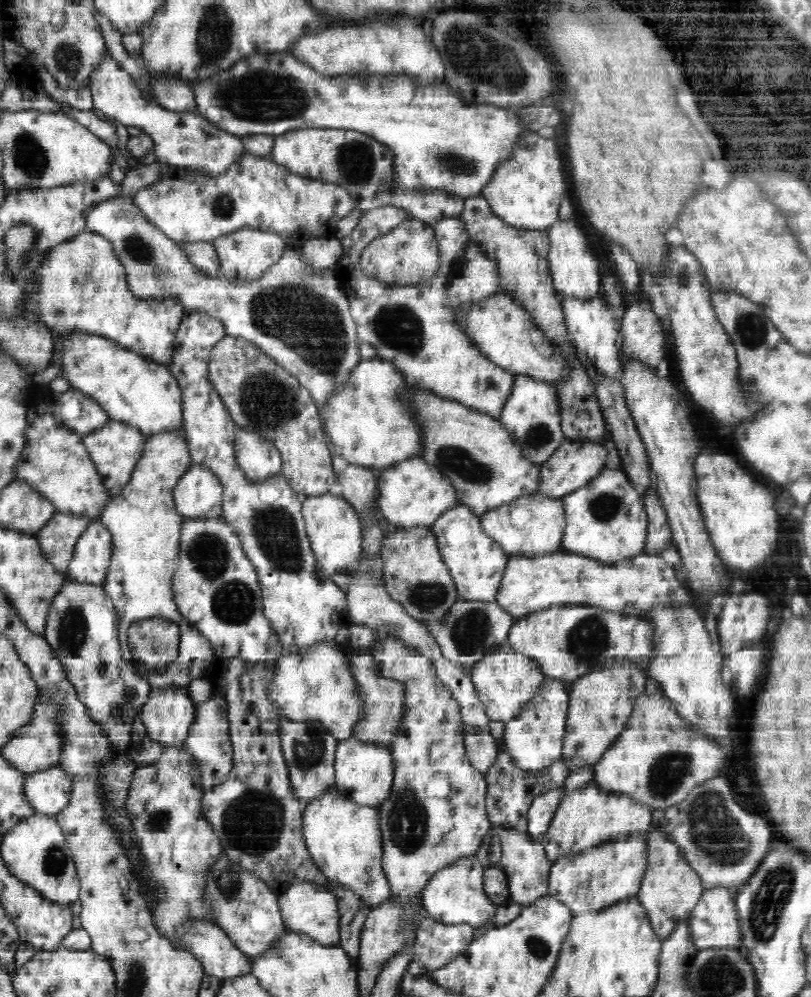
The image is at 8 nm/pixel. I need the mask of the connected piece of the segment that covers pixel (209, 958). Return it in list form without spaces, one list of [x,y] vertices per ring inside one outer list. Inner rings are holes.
[[[186,924],[180,930],[187,951],[201,963],[206,975],[236,979],[251,975],[253,959],[240,951],[227,933],[213,924]]]

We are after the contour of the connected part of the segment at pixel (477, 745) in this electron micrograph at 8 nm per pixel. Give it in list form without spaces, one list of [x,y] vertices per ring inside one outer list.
[[[464,725],[464,744],[471,765],[485,773],[495,763],[499,755],[496,738],[491,735],[489,727],[478,728],[476,725]]]

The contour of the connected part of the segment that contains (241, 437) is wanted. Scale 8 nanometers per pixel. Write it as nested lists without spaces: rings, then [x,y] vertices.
[[[236,428],[235,457],[243,468],[247,480],[262,484],[269,476],[278,476],[281,473],[281,455],[268,436],[261,435],[259,432],[249,432],[248,429]]]

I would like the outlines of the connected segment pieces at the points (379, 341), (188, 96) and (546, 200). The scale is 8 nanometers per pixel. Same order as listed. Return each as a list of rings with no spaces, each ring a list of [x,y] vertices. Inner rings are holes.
[[[388,205],[373,208],[365,211],[352,234],[341,240],[343,252],[340,260],[334,265],[333,272],[348,297],[349,309],[352,319],[356,321],[359,340],[369,342],[376,348],[378,358],[393,362],[410,384],[418,385],[420,389],[431,391],[444,399],[451,399],[468,408],[476,409],[477,412],[492,419],[498,419],[501,416],[501,408],[511,393],[514,375],[488,360],[477,350],[473,341],[461,330],[456,312],[468,308],[470,303],[477,303],[494,293],[502,292],[502,288],[499,286],[497,264],[469,239],[461,217],[456,215],[450,219],[442,219],[434,225],[435,237],[439,243],[439,267],[430,280],[416,284],[398,284],[380,280],[378,282],[378,279],[364,274],[361,268],[361,254],[372,240],[392,232],[396,225],[409,218],[410,215],[398,207]]]
[[[152,77],[151,88],[155,102],[171,111],[196,113],[192,86],[177,78]]]
[[[526,128],[511,155],[495,168],[482,189],[482,195],[490,203],[492,212],[509,225],[523,229],[547,229],[559,221],[560,204],[568,192],[568,180],[564,176],[568,176],[568,172],[564,172],[556,144],[537,131]]]

